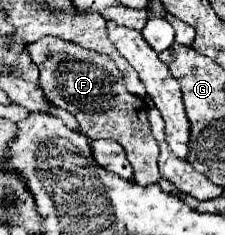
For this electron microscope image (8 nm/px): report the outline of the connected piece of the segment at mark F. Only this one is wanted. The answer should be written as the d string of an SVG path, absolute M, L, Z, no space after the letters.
M44 37L28 45L28 51L32 61L40 69L40 87L46 99L50 99L50 103L54 103L56 107L72 113L80 123L82 135L90 139L118 141L134 167L134 181L138 185L158 183L158 143L152 137L146 117L146 101L138 95L132 95L124 87L124 77L120 75L120 69L112 63L112 59L108 59L108 55L76 47L76 43L68 43L66 39L56 37Z

